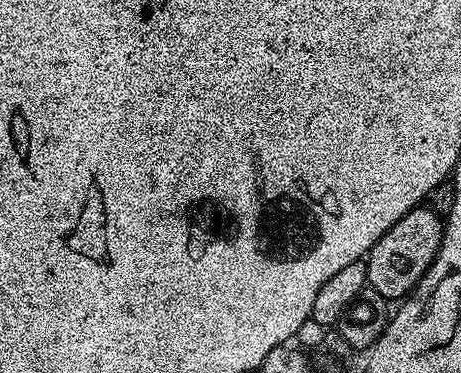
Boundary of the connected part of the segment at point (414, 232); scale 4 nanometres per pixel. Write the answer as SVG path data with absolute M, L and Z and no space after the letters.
M428 206L408 210L408 214L404 214L404 218L400 218L400 222L385 232L366 253L367 285L375 288L388 302L398 302L409 296L440 250L443 227L443 217L437 216Z

